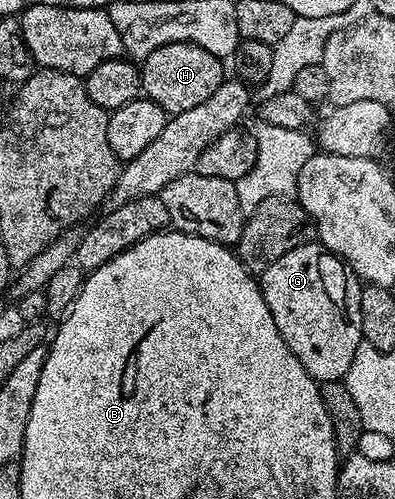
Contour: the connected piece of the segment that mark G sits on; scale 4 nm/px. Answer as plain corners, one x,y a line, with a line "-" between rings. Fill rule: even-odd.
310,242
295,250
287,250
283,258
271,262
267,270
260,273
261,293
267,302
267,310
271,310
271,318
275,318
275,326
279,326
279,334
283,342
299,358
303,370
313,380
344,381
348,367
354,361
355,352
363,339
361,334
361,289
362,281
354,278
345,261
330,252
320,242

